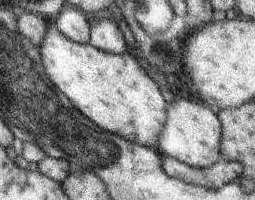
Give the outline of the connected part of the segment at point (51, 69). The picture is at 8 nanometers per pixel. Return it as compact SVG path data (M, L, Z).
M53 21L50 22L48 28L50 30L38 48L44 72L54 87L58 88L58 91L62 92L83 116L86 116L91 123L96 124L102 130L120 136L129 142L158 151L158 140L160 140L162 128L166 122L167 103L156 82L146 74L144 68L134 59L134 55L130 51L122 55L110 54L96 50L94 46L90 46L90 43L76 44L70 42L56 30Z

